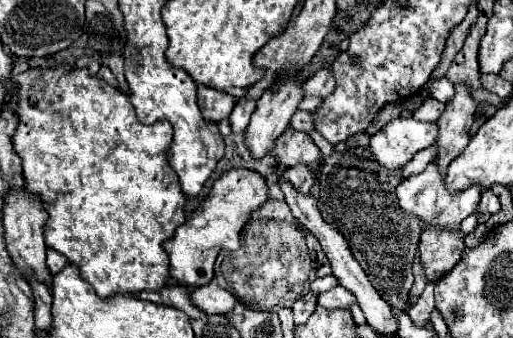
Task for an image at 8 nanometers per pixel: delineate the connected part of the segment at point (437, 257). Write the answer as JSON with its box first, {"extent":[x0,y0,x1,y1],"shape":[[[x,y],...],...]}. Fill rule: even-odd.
{"extent":[419,227,465,279],"shape":[[[425,227],[419,239],[419,251],[427,279],[439,279],[455,267],[465,251],[465,233],[445,227]]]}

